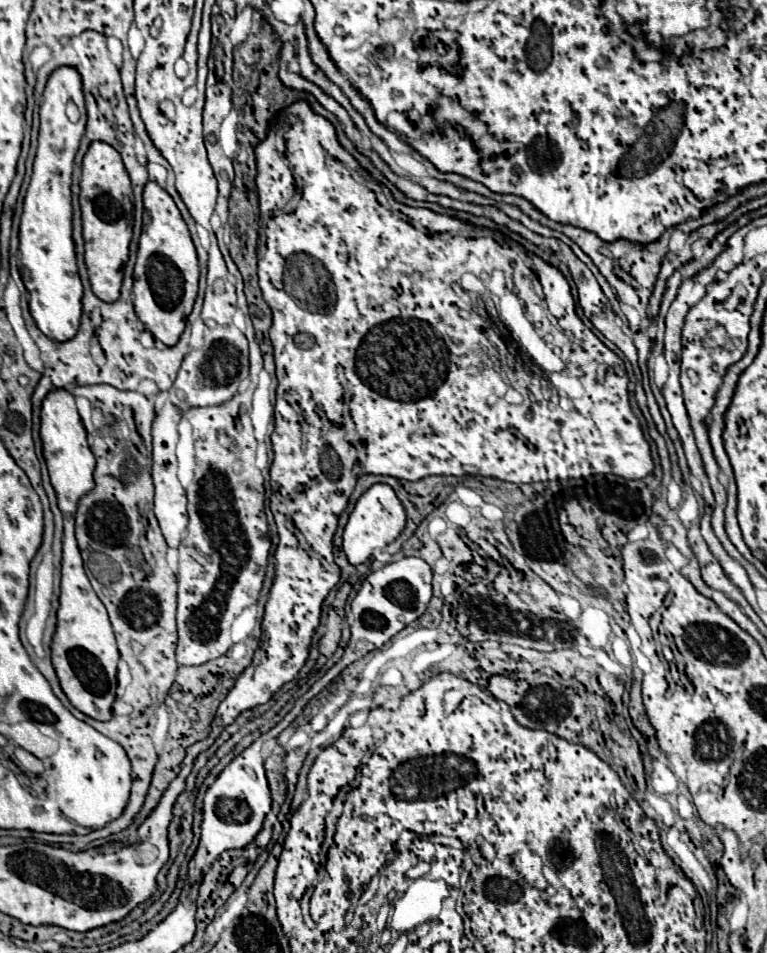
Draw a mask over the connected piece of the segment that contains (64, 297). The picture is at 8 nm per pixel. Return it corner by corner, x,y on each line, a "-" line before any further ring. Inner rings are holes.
58,67
50,73
44,93
42,105
39,109
40,128
38,135
38,151
34,159
34,173
24,197
24,213
20,221
20,253
22,253
22,281
30,295
30,315
34,317
38,329
54,341
72,339
80,327
82,315
82,283
78,277
76,267
76,253
74,253
74,239
72,239
72,205
70,205
70,181
72,181
72,161
80,145
80,137
84,135
86,125
86,109
84,109
84,93
82,93
82,77
74,67
-
74,99
82,117
78,123
72,123
66,117
66,103

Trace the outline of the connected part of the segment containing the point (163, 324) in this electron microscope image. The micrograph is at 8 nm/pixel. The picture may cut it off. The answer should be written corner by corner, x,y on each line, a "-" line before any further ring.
148,181
144,187
144,221
142,221
142,235
138,243
138,257
134,267
134,309
144,327
160,339
164,345
174,345
178,337
184,331
186,317
192,311
194,299
198,293
198,259
196,249
190,239
190,231
174,203
174,199
168,195
164,187
160,187
156,181

